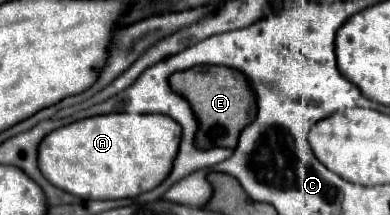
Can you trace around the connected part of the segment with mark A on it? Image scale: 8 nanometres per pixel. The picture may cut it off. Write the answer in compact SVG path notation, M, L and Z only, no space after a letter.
M108 113L48 133L38 147L38 165L52 185L80 199L136 199L168 177L178 147L180 125L168 115Z

